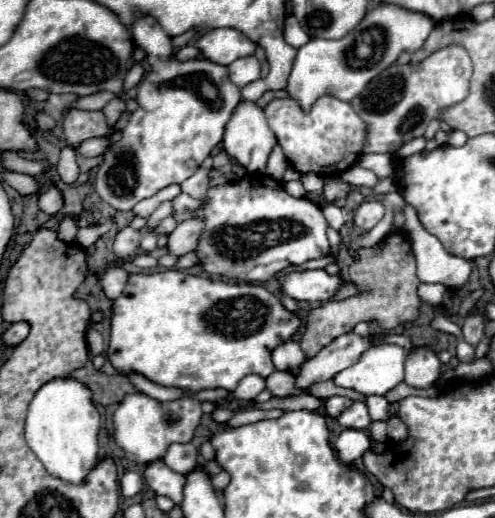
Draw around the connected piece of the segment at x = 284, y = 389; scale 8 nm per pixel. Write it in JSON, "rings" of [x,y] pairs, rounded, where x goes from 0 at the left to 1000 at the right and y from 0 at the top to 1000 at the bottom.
{"rings":[[[554,716],[545,728],[537,728],[537,751],[554,766],[606,763],[606,755],[594,747],[594,724],[590,720],[570,720],[570,716]]]}

